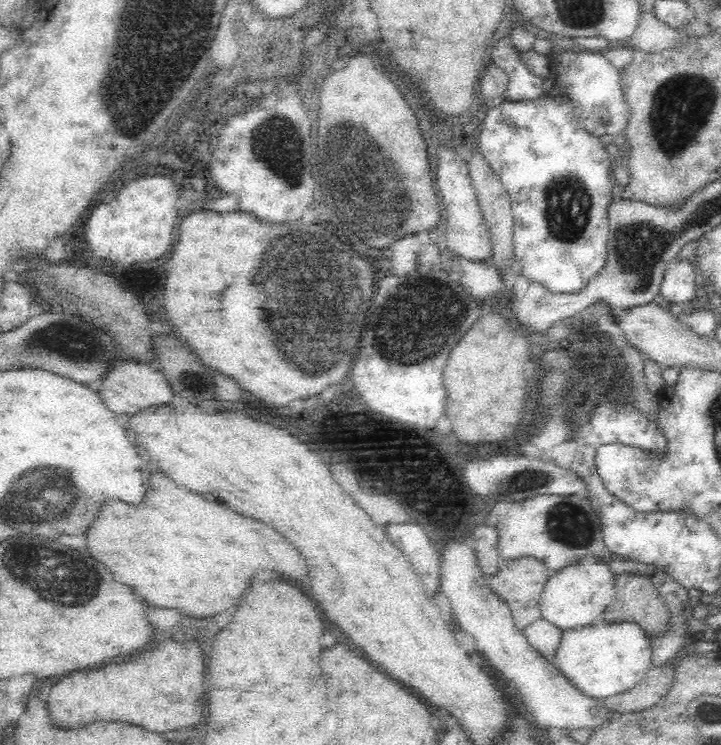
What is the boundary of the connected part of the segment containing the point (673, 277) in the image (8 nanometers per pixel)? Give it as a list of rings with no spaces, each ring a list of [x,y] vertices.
[[[692,259],[677,260],[670,262],[666,269],[661,294],[669,304],[695,301],[696,278],[694,274],[695,264]]]

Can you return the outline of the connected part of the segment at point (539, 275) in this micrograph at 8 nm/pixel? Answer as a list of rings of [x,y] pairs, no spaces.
[[[546,94],[538,98],[520,98],[520,100],[510,100],[504,98],[498,106],[483,107],[485,109],[485,119],[483,120],[483,131],[479,140],[479,147],[489,160],[492,170],[503,182],[505,189],[510,196],[511,208],[511,231],[510,242],[514,254],[514,259],[521,262],[520,274],[526,276],[532,283],[538,284],[552,295],[565,295],[579,292],[585,288],[592,276],[602,266],[604,266],[607,254],[607,239],[609,234],[609,206],[618,197],[618,189],[612,177],[610,160],[608,159],[608,148],[600,141],[600,138],[588,132],[579,120],[576,120],[570,106],[563,102],[554,101]]]

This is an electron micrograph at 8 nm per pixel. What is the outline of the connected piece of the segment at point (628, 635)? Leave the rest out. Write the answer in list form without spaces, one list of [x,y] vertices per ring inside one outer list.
[[[604,620],[563,631],[553,662],[582,695],[595,699],[634,688],[645,678],[652,655],[649,634],[637,621]]]

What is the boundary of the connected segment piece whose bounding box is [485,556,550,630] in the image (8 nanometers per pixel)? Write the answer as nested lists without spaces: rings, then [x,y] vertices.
[[[522,556],[501,561],[498,570],[494,574],[486,576],[485,582],[509,604],[517,628],[522,630],[534,620],[542,617],[539,600],[549,575],[549,570],[538,559]]]

